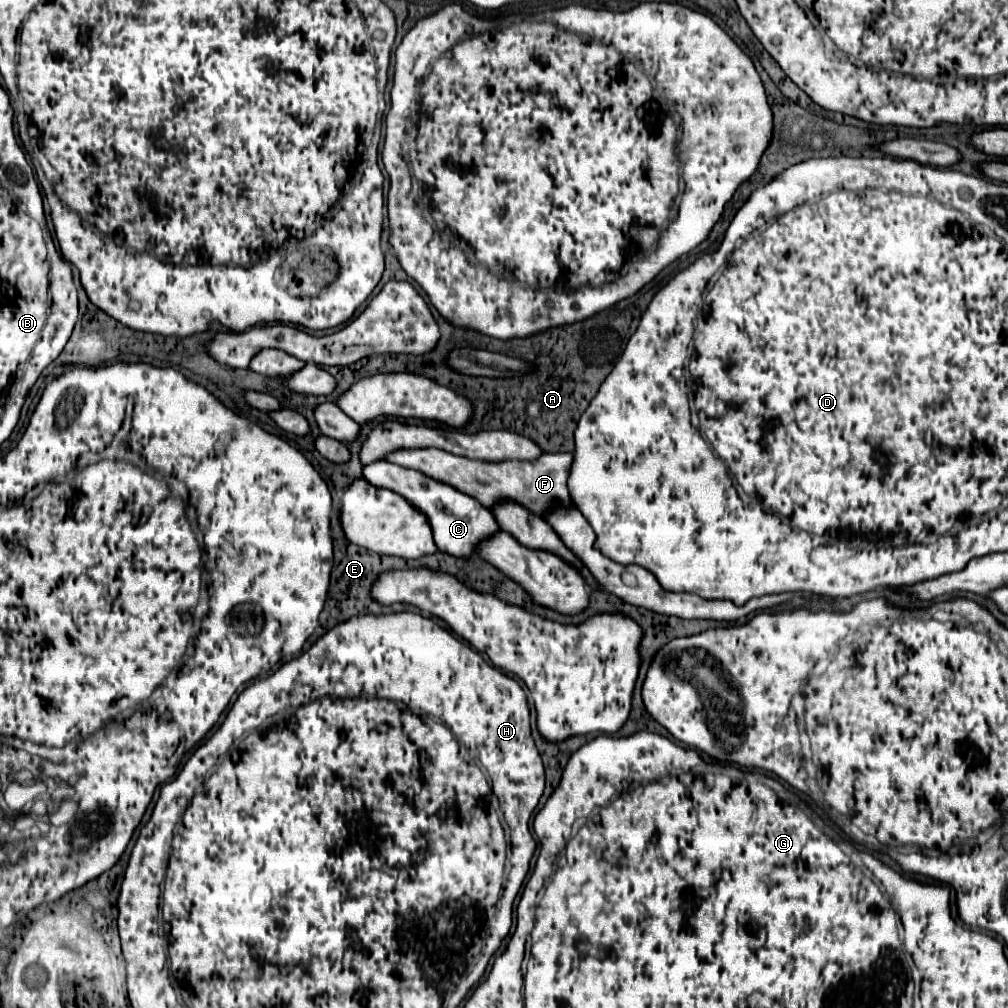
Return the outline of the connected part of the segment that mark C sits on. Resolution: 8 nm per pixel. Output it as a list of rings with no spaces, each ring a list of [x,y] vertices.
[[[376,461],[376,463],[364,467],[364,477],[374,487],[390,489],[390,491],[406,497],[406,501],[410,501],[416,511],[424,513],[434,531],[434,543],[442,553],[452,553],[454,557],[470,559],[470,557],[474,557],[476,545],[482,539],[488,539],[500,531],[496,517],[488,509],[484,509],[478,501],[472,501],[472,497],[452,489],[450,485],[440,485],[438,481],[424,477],[424,473],[420,473],[420,471],[404,469],[390,461]]]

